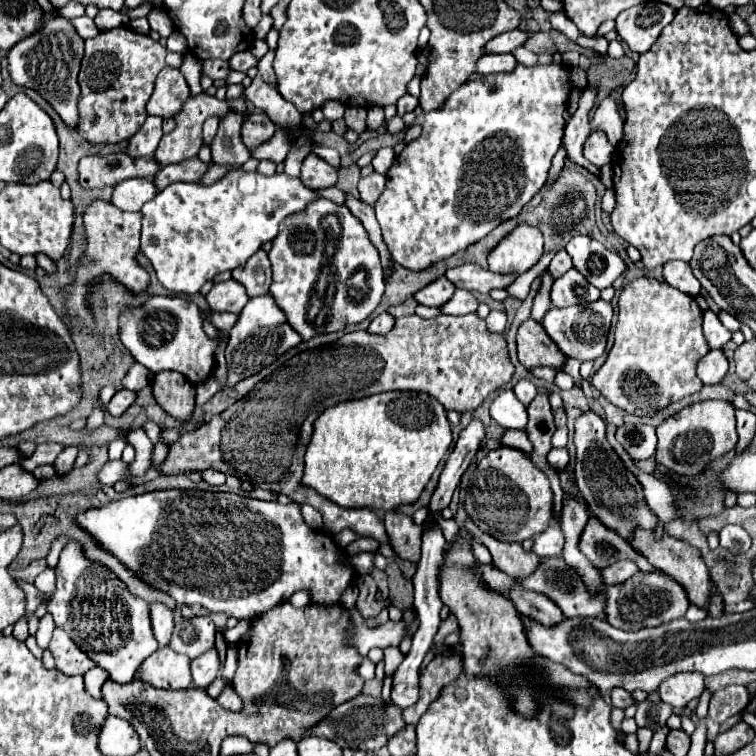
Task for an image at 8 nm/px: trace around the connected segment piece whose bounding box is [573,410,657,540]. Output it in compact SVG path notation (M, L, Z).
M587 410L575 420L575 450L577 450L577 462L575 462L575 476L579 480L579 490L589 504L589 510L603 522L605 526L613 528L619 536L627 540L631 534L633 526L645 526L647 530L653 530L657 526L655 514L649 510L645 498L643 498L643 488L637 482L637 478L625 468L617 452L611 448L605 436L605 420L593 412Z

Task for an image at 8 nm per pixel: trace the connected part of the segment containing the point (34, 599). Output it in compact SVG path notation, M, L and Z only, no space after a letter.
M21 582L21 588L23 588L23 590L25 590L25 594L27 594L27 612L33 612L39 604L43 604L45 594L43 594L43 592L39 592L39 590L35 588L34 584Z

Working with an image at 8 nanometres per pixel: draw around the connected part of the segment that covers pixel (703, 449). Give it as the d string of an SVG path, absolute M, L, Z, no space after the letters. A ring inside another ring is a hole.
M703 400L683 408L681 412L669 416L657 428L657 452L655 460L665 468L677 474L699 474L711 460L721 458L725 452L735 448L737 430L735 430L735 406L725 400Z

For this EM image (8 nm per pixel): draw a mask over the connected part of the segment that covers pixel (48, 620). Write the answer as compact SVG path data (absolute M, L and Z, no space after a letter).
M47 613L43 618L40 619L38 630L35 634L37 644L43 651L48 649L54 629L55 624L53 622L53 618L49 613Z

